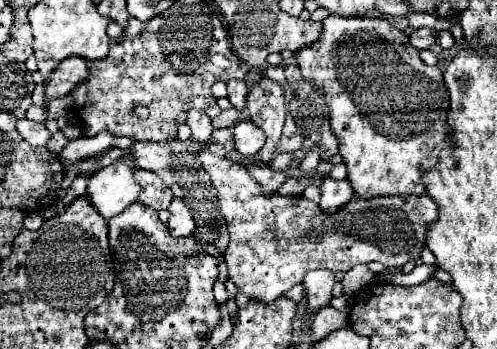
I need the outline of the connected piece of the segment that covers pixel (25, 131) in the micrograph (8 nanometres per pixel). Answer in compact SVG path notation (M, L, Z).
M18 120L16 122L16 128L20 132L20 136L32 144L32 146L46 146L48 140L52 138L52 134L46 130L44 124L38 124L38 122L30 122L30 120Z

